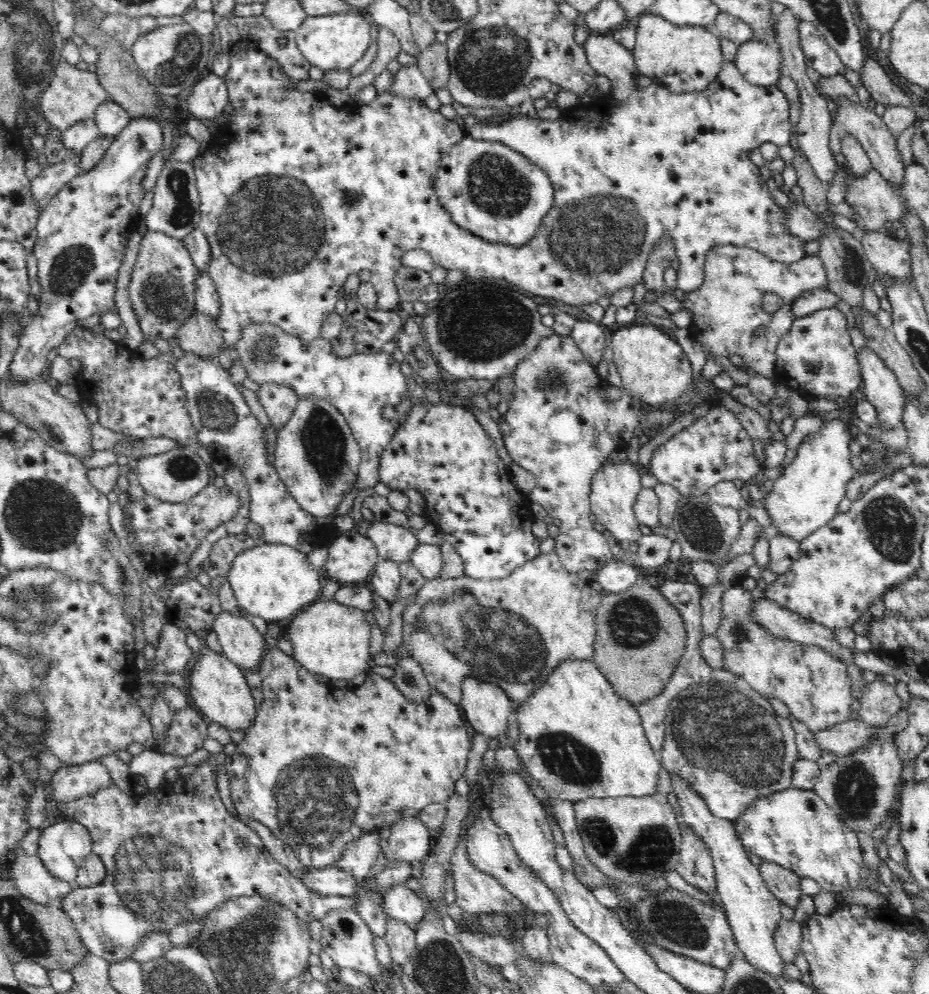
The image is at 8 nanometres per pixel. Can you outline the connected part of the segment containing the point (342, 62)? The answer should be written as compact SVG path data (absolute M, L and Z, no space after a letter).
M356 14L307 16L297 28L297 47L310 65L324 72L349 70L370 46L369 28L370 22Z

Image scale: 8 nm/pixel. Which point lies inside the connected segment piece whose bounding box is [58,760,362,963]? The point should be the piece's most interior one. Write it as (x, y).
(171, 855)

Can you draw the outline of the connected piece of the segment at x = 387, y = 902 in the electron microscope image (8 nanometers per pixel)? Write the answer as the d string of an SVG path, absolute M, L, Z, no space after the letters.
M402 884L393 885L385 894L381 905L382 914L415 931L425 919L420 897Z

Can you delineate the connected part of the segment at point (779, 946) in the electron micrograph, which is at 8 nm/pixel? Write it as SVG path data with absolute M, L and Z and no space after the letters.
M780 916L778 924L774 928L774 934L772 934L772 941L774 941L774 947L783 962L792 963L795 956L800 953L802 925L803 922L794 918Z

